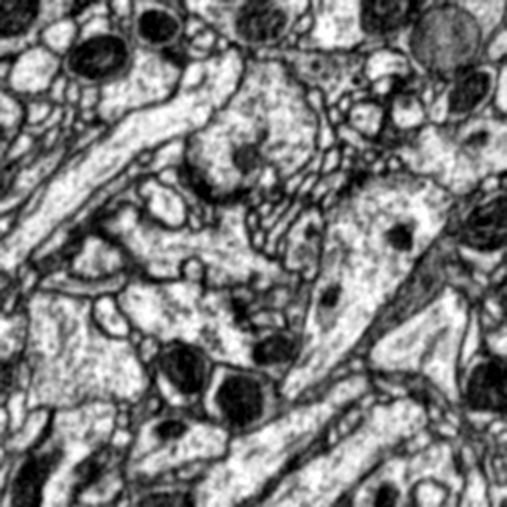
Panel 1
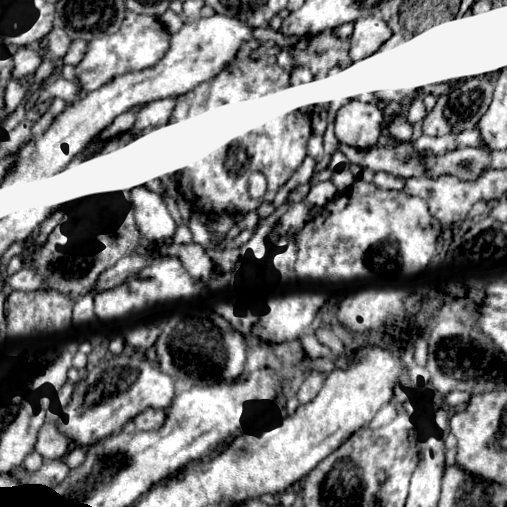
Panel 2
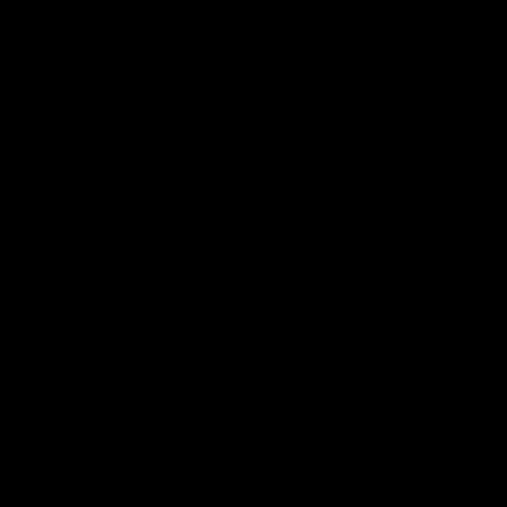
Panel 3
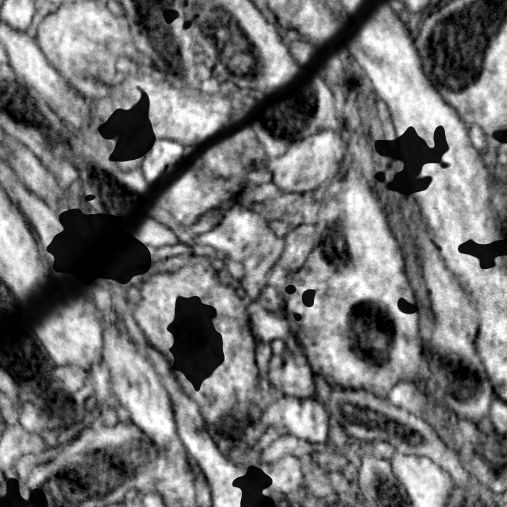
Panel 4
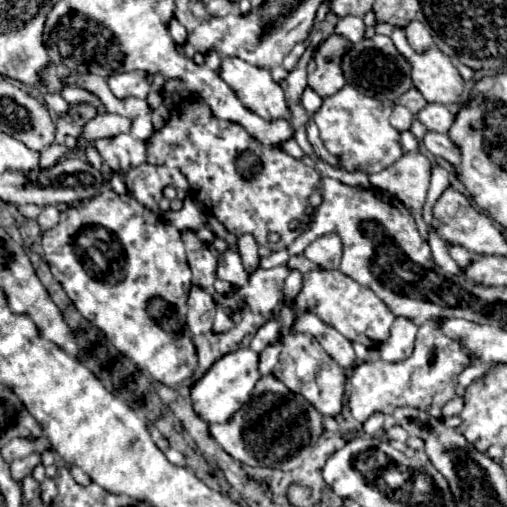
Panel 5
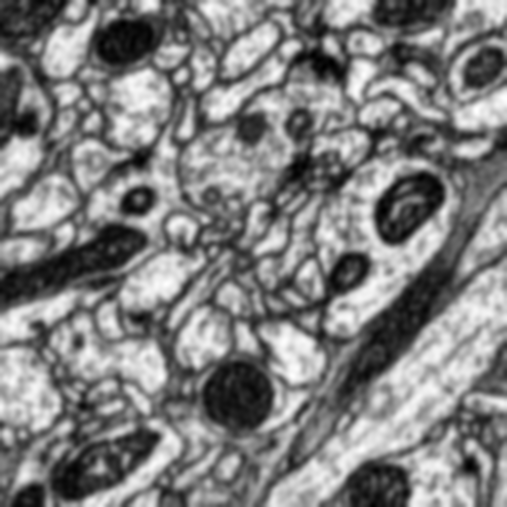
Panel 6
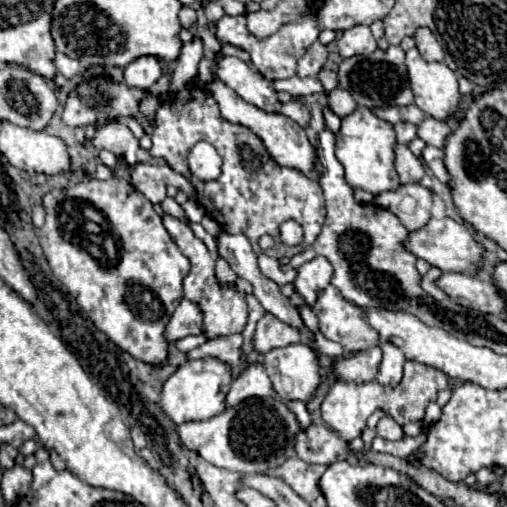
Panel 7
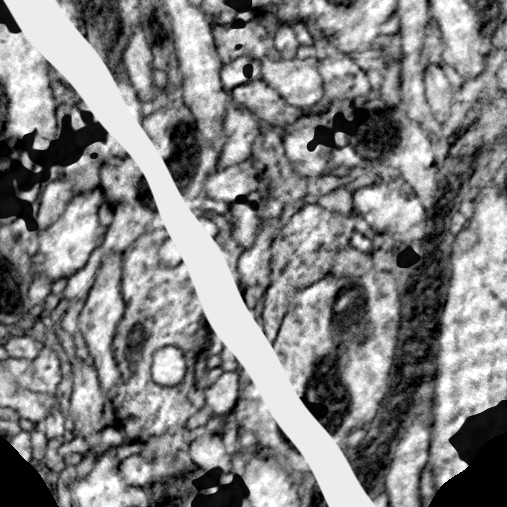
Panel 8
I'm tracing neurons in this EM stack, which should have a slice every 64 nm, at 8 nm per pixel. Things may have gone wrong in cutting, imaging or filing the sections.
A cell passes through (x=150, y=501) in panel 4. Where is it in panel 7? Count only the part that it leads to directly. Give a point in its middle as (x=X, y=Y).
(x=232, y=8)

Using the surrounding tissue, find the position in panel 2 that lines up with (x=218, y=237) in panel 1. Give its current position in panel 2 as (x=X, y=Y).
(x=201, y=247)

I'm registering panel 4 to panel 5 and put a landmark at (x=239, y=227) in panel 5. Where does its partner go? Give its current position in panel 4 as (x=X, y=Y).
(x=226, y=294)

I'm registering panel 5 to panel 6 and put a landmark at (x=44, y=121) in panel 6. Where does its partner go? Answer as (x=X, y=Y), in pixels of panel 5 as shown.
(x=453, y=141)

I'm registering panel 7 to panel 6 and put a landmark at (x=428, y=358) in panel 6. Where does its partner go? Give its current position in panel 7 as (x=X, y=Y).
(x=69, y=391)

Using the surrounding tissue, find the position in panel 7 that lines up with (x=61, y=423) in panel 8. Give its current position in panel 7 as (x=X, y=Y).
(x=229, y=36)

